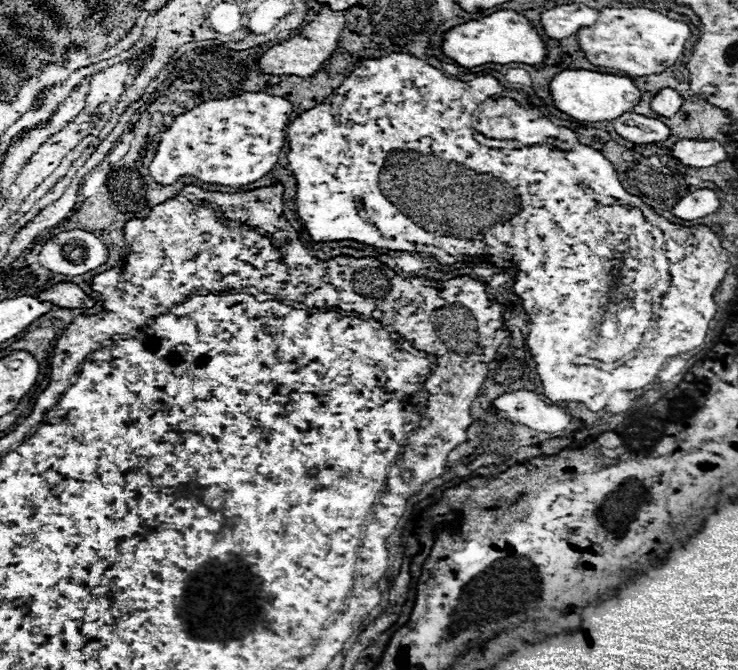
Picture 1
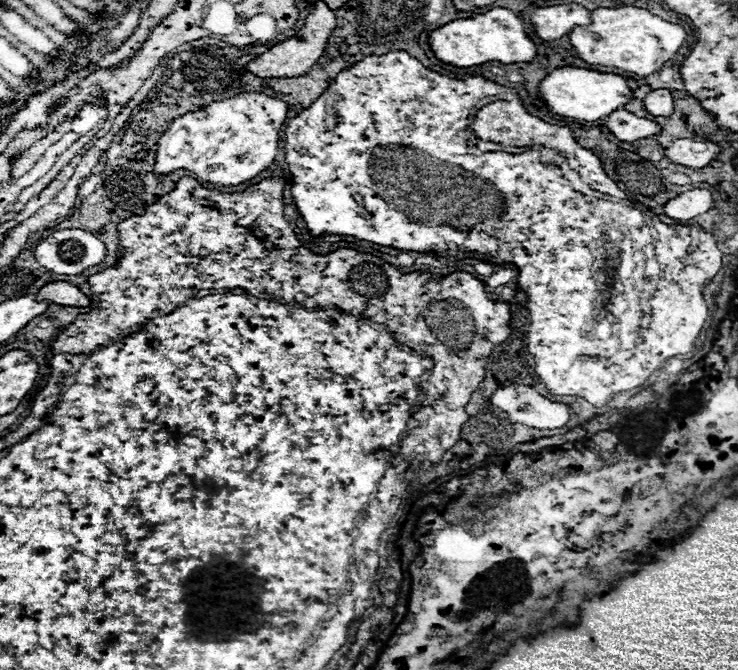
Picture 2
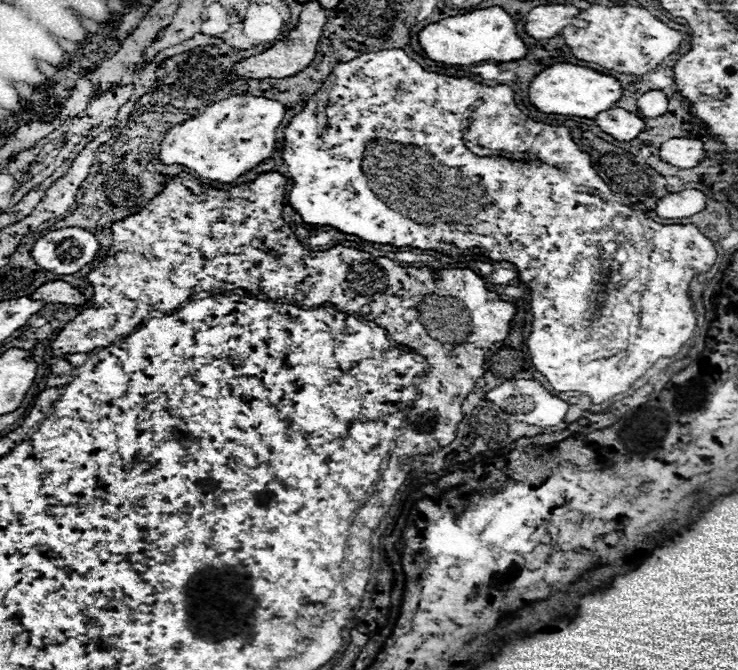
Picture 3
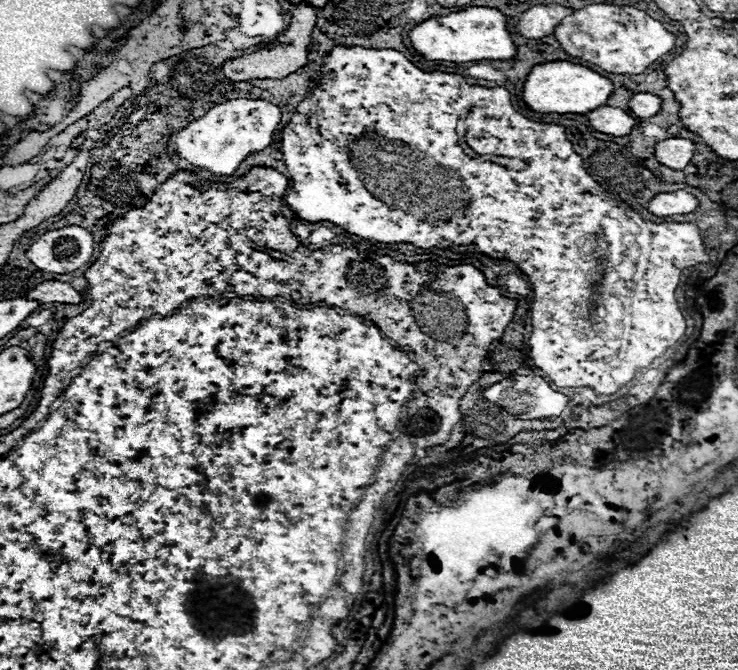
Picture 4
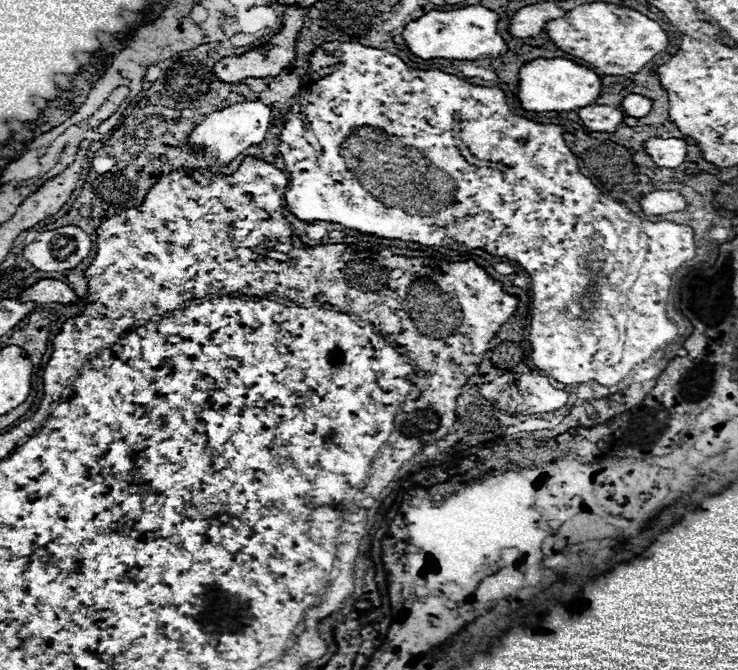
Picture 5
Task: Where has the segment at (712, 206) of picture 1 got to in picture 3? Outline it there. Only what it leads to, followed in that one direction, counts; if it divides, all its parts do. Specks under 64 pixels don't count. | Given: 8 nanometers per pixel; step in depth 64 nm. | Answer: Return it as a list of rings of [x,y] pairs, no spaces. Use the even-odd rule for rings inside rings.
[[[682,190],[660,198],[656,204],[656,214],[660,218],[688,218],[704,210],[704,206],[706,198],[700,190]]]

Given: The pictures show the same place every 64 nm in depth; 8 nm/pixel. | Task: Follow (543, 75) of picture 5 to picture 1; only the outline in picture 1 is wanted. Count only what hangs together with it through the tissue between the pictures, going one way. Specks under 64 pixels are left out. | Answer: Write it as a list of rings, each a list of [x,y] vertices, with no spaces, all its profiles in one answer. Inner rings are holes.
[[[562,70],[558,72],[550,82],[550,94],[554,100],[554,106],[584,122],[600,122],[600,120],[614,120],[624,112],[630,112],[634,104],[640,100],[640,90],[634,86],[634,82],[628,76],[616,76],[616,74],[602,74],[592,70]]]

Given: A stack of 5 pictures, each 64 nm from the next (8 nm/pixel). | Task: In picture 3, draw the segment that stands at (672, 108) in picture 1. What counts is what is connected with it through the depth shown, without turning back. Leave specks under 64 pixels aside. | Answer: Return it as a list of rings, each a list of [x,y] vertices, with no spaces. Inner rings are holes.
[[[656,90],[656,92],[646,92],[644,96],[640,96],[636,100],[636,106],[638,106],[638,112],[646,118],[656,118],[656,116],[662,116],[666,110],[668,110],[668,98]]]

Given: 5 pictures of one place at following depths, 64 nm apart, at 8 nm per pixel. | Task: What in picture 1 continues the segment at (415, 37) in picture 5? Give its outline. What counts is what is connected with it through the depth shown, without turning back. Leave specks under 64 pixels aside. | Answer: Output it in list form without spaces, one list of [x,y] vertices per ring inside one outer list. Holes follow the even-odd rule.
[[[496,10],[490,16],[470,20],[458,24],[442,34],[442,52],[444,56],[452,58],[462,68],[474,68],[480,64],[510,64],[510,62],[524,62],[524,64],[540,64],[546,58],[546,48],[542,38],[532,28],[530,20],[514,10]]]

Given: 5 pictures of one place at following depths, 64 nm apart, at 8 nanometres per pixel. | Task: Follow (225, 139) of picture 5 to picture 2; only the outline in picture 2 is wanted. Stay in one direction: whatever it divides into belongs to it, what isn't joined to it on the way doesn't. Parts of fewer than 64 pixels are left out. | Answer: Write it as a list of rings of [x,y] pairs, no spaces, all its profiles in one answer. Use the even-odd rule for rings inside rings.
[[[238,94],[226,100],[212,102],[198,112],[188,112],[176,118],[170,124],[170,128],[160,136],[154,172],[168,174],[172,170],[184,168],[194,172],[198,180],[206,180],[222,186],[236,186],[246,180],[252,180],[256,174],[264,172],[274,162],[274,156],[278,152],[278,132],[282,130],[286,112],[288,112],[286,102],[264,94]]]

